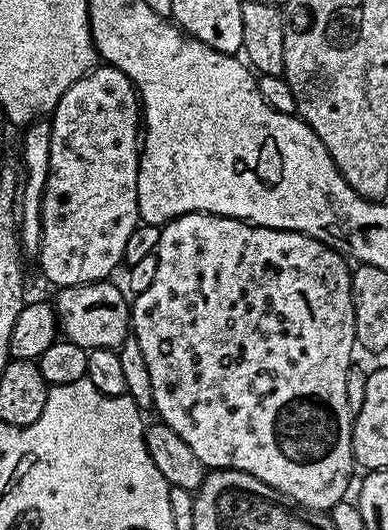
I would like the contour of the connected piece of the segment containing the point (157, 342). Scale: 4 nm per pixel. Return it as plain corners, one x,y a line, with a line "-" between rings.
185,213
183,217
176,217
172,221
167,221
165,225
161,226
156,252
158,254
156,279
152,279
152,287
148,287
148,291
137,294
132,301
132,337
133,340
138,342
140,351
144,351
144,363
148,363
148,375
152,375
153,412
162,416
159,417
161,424
172,427
172,431
176,431
176,435
180,435
180,439
184,439
184,443
188,443
188,447
192,447
196,459
200,459
200,463
205,465
207,470
235,469
236,471
244,471
248,475
256,475
256,479
268,483
268,487
280,491
285,497
290,497
302,508
328,511
337,501
343,500
349,494
346,493
349,489
351,492
352,482
355,480
354,469
356,470
354,448
352,447
354,422
352,420
352,410
348,403
348,375
352,368
350,360
354,357
354,349
356,350
354,335
356,319
354,318
352,283
350,282
352,269
347,258
343,257
338,250
333,249
331,245
327,245
325,241
317,237
309,237
306,233
294,233
291,229
266,229
262,225
252,225
248,221
237,221
234,217
221,217
215,213

